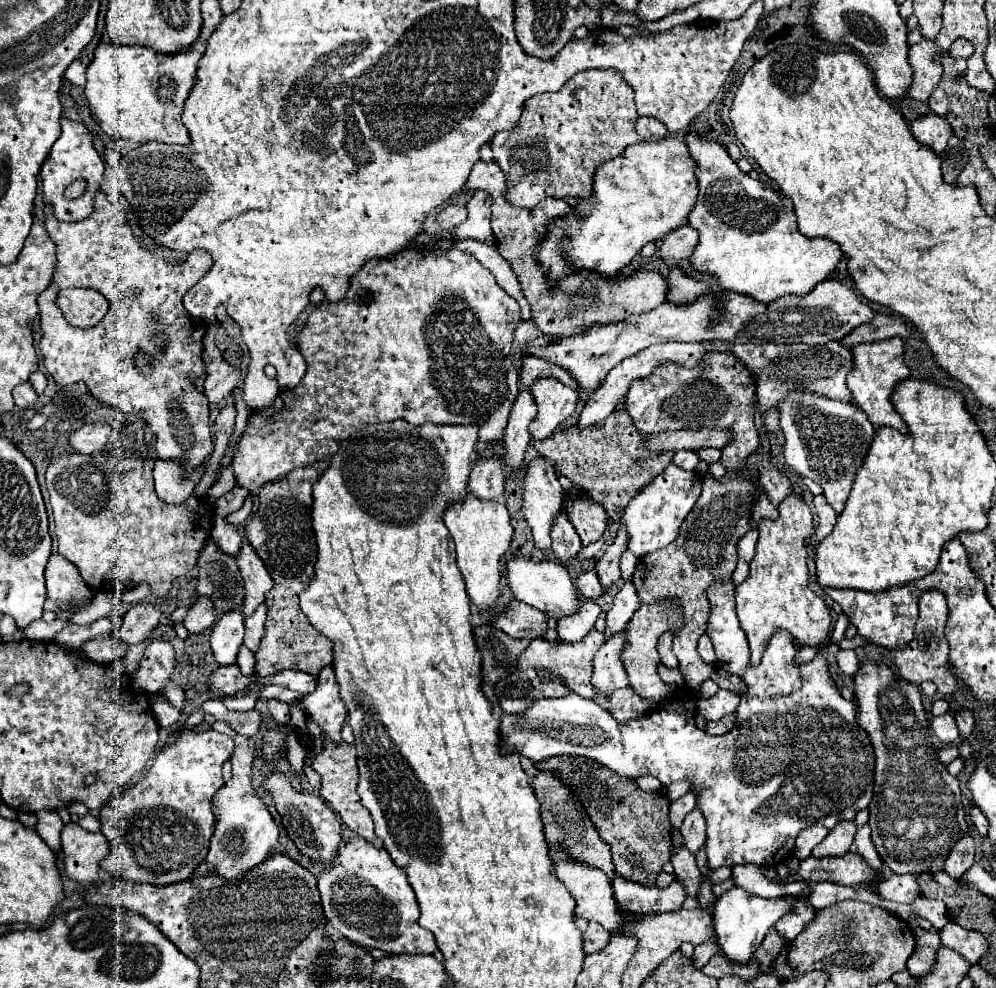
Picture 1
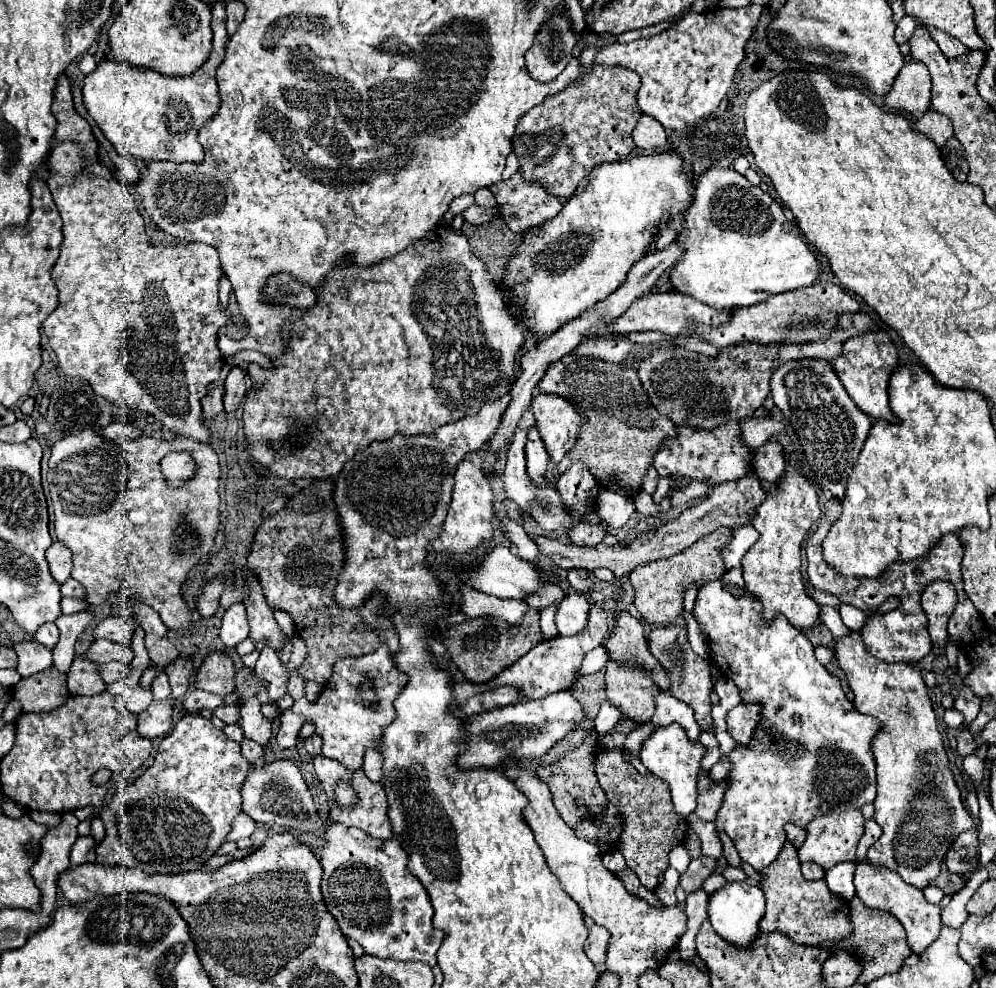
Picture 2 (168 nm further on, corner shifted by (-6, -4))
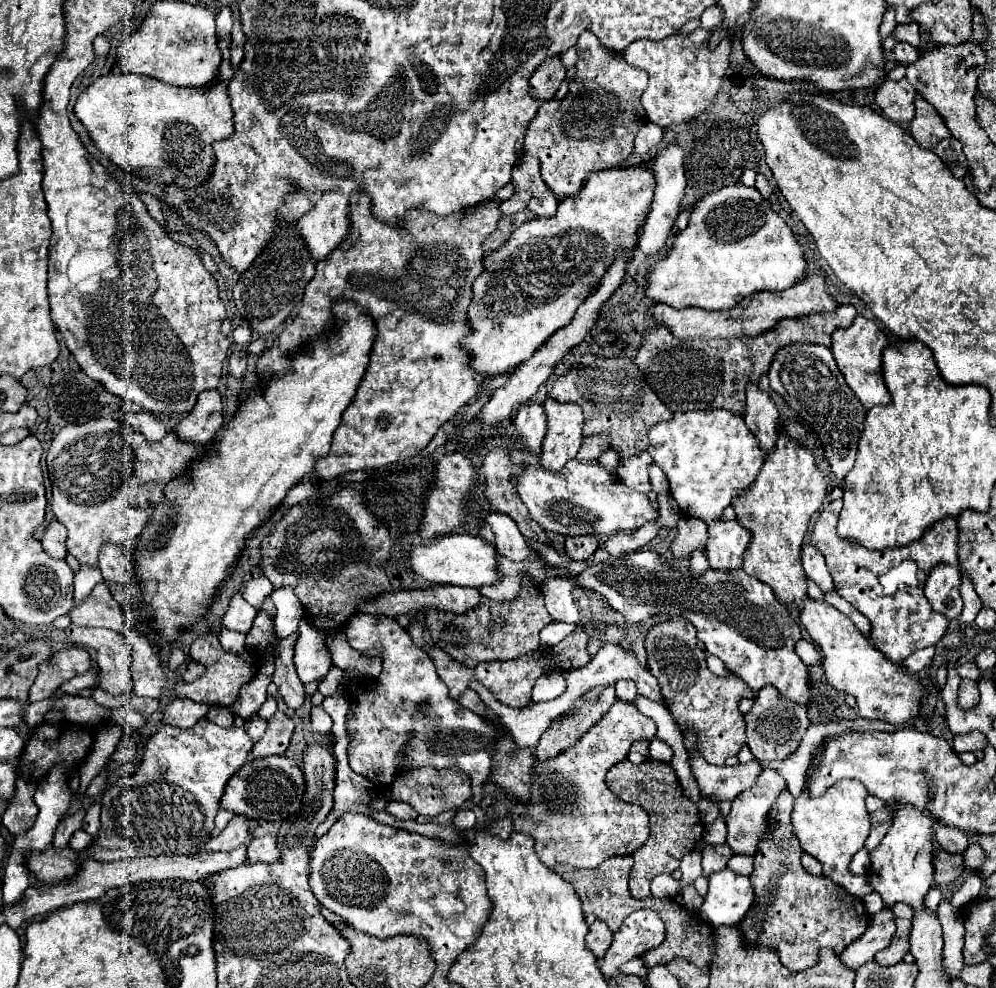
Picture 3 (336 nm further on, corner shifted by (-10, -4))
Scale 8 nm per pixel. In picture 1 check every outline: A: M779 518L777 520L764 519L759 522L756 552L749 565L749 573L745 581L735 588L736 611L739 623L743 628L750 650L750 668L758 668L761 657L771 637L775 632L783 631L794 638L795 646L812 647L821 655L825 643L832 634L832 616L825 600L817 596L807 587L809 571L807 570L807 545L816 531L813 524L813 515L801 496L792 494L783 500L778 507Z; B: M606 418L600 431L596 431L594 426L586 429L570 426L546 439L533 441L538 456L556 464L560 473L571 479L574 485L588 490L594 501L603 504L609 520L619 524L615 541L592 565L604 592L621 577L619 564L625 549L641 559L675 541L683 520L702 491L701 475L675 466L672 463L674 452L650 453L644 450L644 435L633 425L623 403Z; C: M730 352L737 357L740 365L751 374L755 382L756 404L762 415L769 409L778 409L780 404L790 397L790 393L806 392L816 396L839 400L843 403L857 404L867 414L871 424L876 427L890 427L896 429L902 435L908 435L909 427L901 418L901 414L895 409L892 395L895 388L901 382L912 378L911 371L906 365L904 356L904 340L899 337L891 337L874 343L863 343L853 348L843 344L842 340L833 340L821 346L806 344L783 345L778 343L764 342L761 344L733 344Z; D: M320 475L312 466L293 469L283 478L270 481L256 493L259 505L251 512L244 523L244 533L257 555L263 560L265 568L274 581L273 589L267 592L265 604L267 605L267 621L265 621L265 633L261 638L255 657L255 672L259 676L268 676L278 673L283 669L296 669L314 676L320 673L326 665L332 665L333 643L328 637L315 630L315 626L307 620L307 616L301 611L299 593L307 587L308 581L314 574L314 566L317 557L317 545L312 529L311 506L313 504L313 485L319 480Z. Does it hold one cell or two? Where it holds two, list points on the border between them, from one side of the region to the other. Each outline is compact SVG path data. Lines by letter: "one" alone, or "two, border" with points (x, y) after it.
A: one
B: two, border (671, 461), (624, 509), (622, 520), (627, 531), (628, 547)
C: two, border (852, 348), (852, 368), (845, 378), (852, 403)
D: one

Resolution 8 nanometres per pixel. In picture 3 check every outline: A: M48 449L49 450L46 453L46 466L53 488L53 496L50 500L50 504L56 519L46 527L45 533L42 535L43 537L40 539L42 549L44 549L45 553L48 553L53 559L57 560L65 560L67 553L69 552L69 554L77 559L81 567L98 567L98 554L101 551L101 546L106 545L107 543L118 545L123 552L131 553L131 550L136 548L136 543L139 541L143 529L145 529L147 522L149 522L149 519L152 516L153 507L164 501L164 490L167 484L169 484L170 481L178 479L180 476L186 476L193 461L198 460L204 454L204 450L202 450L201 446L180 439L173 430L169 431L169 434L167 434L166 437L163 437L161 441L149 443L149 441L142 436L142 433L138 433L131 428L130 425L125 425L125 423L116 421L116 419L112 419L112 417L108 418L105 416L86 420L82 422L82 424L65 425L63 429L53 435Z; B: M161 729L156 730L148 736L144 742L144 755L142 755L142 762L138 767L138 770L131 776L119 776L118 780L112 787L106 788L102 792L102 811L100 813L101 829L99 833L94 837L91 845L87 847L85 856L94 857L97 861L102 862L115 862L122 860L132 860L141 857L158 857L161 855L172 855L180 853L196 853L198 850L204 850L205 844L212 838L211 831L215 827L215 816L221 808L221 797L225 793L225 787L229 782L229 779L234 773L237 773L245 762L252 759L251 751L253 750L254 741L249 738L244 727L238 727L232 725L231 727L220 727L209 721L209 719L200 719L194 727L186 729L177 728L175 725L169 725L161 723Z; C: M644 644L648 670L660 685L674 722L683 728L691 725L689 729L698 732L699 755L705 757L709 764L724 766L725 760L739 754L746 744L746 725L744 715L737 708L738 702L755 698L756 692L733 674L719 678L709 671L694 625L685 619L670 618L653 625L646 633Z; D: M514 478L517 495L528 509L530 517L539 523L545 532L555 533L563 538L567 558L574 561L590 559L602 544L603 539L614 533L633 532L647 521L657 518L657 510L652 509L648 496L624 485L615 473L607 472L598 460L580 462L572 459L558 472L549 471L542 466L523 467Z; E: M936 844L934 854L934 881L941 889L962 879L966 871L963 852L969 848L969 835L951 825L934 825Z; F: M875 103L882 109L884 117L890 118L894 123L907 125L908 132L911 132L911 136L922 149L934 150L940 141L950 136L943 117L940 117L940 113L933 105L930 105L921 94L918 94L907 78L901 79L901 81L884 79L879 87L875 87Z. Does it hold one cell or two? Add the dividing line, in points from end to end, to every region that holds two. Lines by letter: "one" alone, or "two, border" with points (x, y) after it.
A: two, border (55, 520), (59, 521), (66, 529), (65, 544), (68, 551)
B: one
C: one
D: two, border (563, 538), (567, 535), (588, 533), (596, 535), (601, 539)
E: two, border (936, 844), (939, 844), (951, 854), (962, 855)
F: two, border (918, 94), (914, 99), (914, 116), (908, 125)

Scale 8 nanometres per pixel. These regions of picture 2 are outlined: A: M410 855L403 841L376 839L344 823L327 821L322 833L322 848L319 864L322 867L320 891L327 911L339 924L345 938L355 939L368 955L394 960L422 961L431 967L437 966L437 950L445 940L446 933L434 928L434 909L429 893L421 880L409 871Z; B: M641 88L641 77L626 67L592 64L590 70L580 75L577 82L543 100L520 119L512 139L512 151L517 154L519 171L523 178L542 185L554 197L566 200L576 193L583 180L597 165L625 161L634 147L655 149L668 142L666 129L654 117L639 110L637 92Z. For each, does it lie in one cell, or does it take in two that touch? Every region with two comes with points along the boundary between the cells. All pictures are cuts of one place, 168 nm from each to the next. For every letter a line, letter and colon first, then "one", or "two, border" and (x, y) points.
A: one
B: two, border (642, 114), (630, 132), (634, 146)

